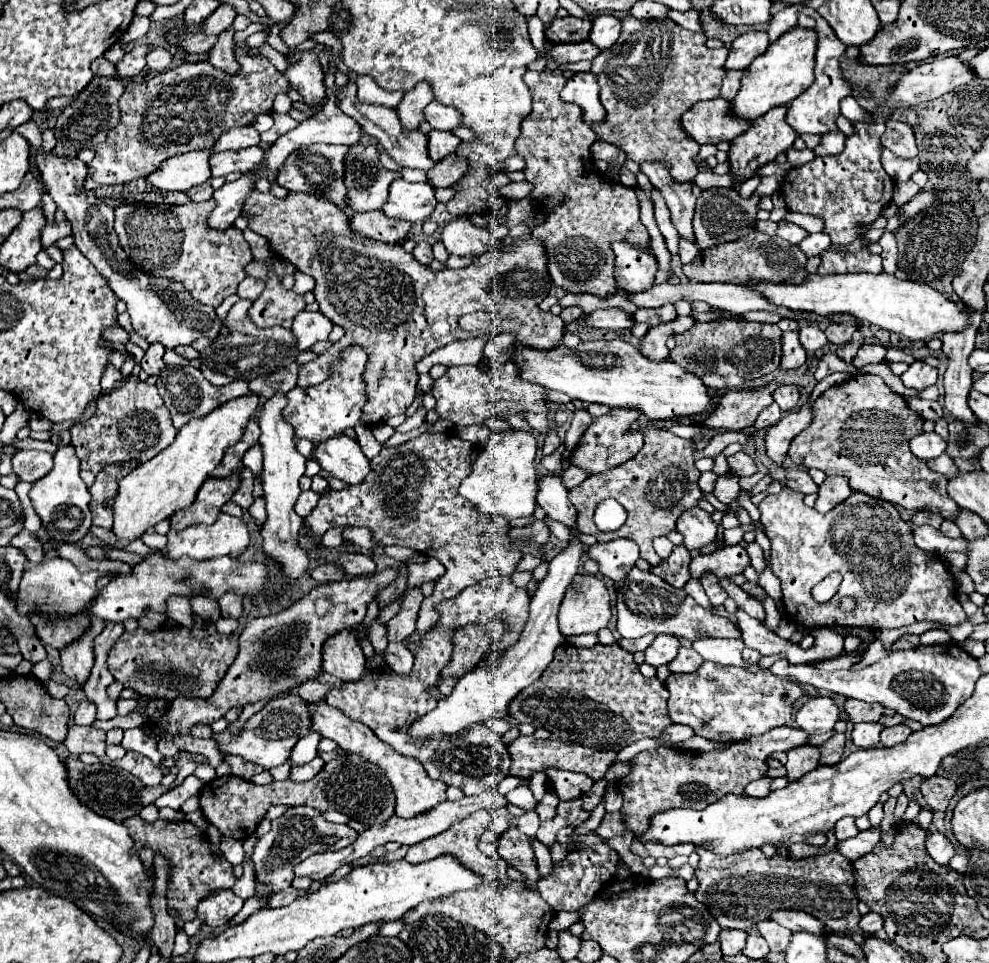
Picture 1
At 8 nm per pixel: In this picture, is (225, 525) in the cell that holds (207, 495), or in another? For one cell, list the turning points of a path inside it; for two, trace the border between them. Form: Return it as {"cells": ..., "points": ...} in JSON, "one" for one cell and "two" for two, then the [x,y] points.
{"cells":"two","points":[[171,529],[177,531],[185,530],[188,526],[199,523],[212,525],[221,513]]}

